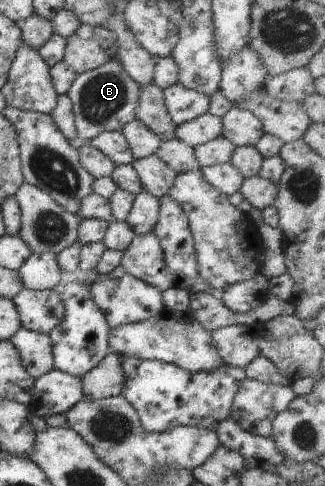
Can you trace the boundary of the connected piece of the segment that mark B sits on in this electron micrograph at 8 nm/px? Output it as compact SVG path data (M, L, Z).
M117 60L78 74L67 92L73 106L78 143L94 140L103 132L121 131L126 124L136 120L140 87Z

